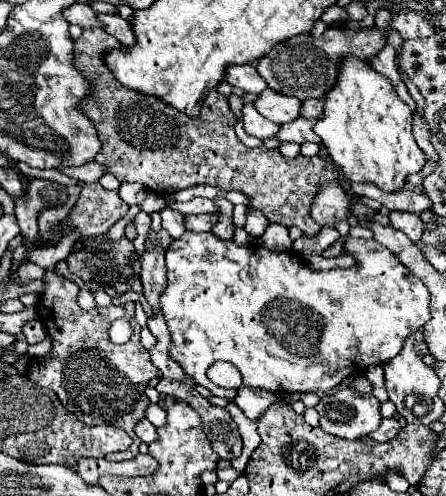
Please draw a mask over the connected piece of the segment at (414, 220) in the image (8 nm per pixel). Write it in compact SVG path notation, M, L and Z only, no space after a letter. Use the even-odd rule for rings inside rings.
M390 213L390 225L394 229L400 229L402 233L406 233L412 241L418 241L424 233L424 225L420 221L418 215L414 213Z

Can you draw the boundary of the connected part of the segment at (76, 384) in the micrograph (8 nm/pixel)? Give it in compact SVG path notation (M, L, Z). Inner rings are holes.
M46 271L42 277L44 289L38 293L36 311L40 321L44 323L50 339L52 349L44 357L32 357L28 361L26 375L36 385L50 387L66 411L74 411L80 421L86 425L116 425L124 429L132 437L132 445L126 451L108 453L108 461L126 461L138 455L140 439L134 433L134 427L146 415L146 405L150 399L146 397L144 389L150 379L160 377L158 369L154 369L150 361L150 351L140 343L140 325L134 319L136 303L126 305L112 305L112 307L94 307L90 313L82 313L76 305L78 285L56 271ZM124 317L132 323L134 335L126 345L114 345L108 339L108 327L114 319Z

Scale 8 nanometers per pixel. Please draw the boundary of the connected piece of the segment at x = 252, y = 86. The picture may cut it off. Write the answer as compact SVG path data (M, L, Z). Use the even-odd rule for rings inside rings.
M232 65L232 67L228 67L226 69L226 81L232 87L238 87L246 93L260 93L268 87L266 81L262 81L262 77L258 75L256 67L252 67L252 65Z

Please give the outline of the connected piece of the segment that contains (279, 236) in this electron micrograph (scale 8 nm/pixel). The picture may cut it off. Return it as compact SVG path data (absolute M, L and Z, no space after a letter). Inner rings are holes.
M270 225L268 231L258 239L258 243L272 251L288 251L292 247L292 239L288 237L288 227L282 225Z

